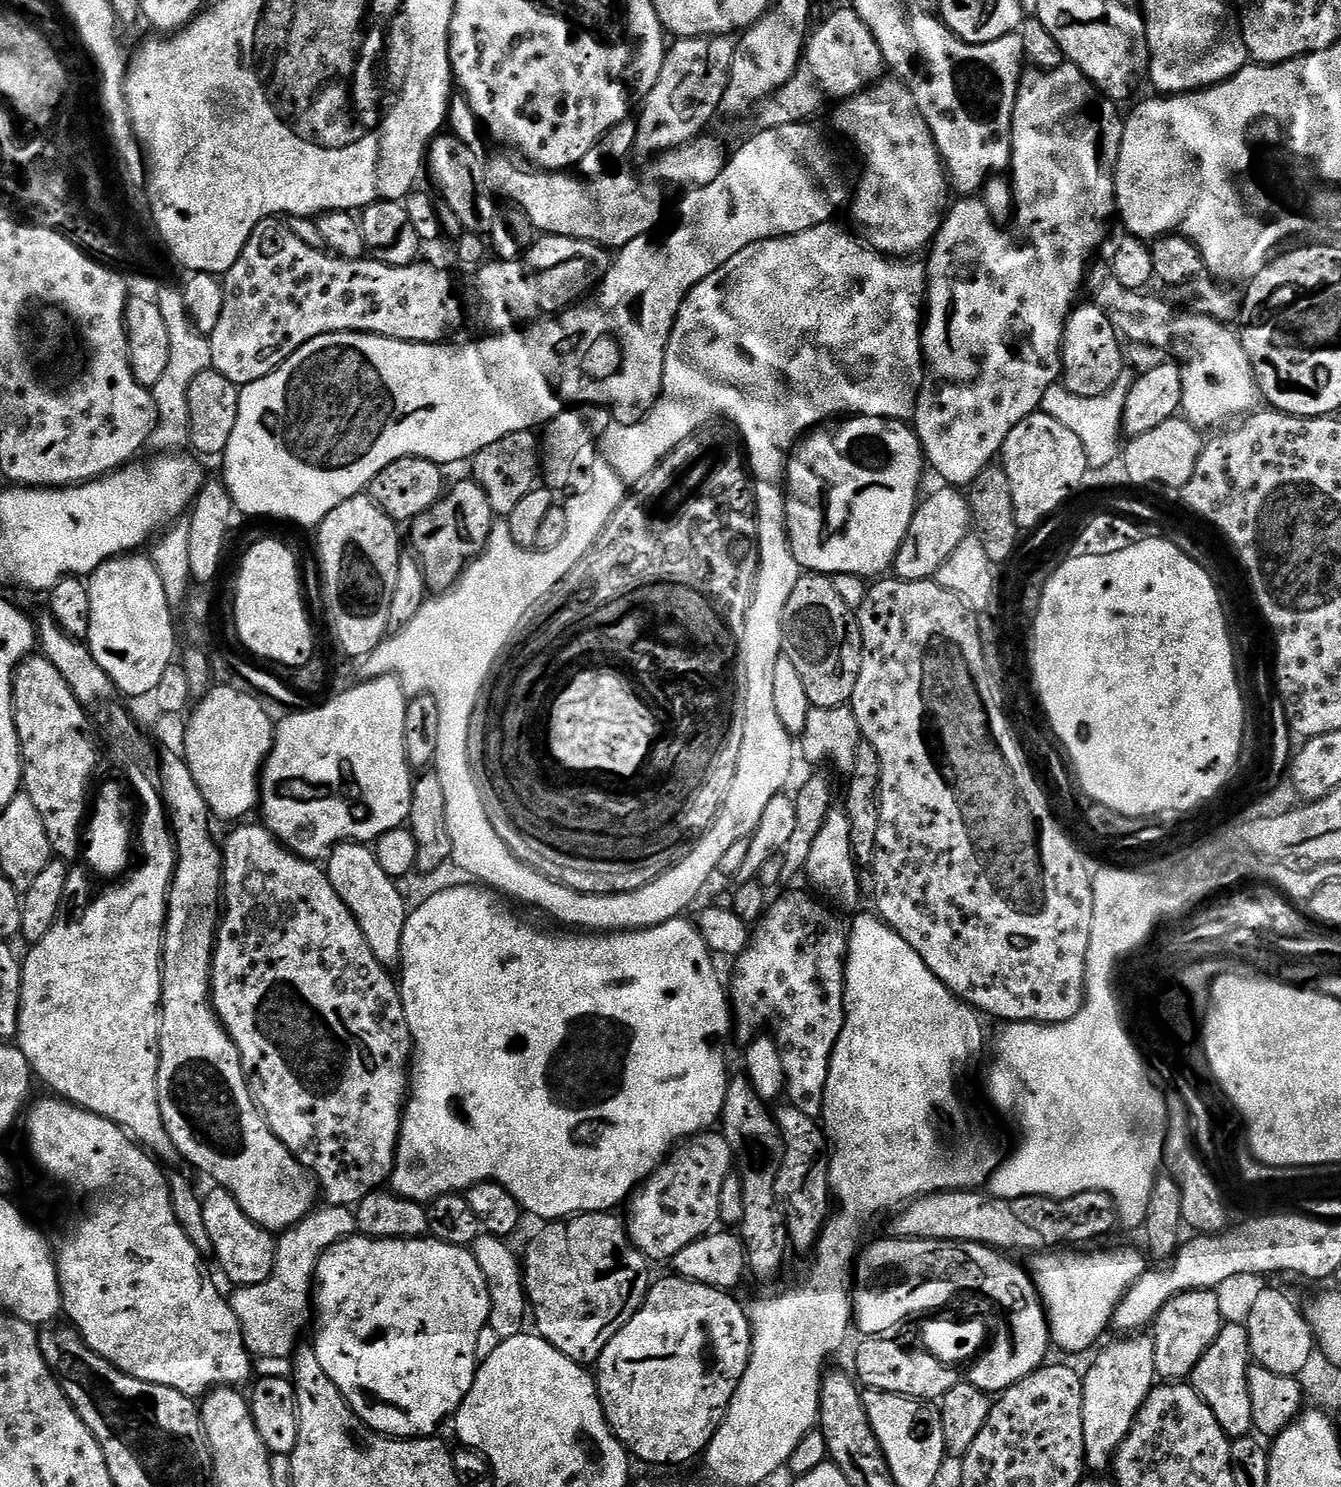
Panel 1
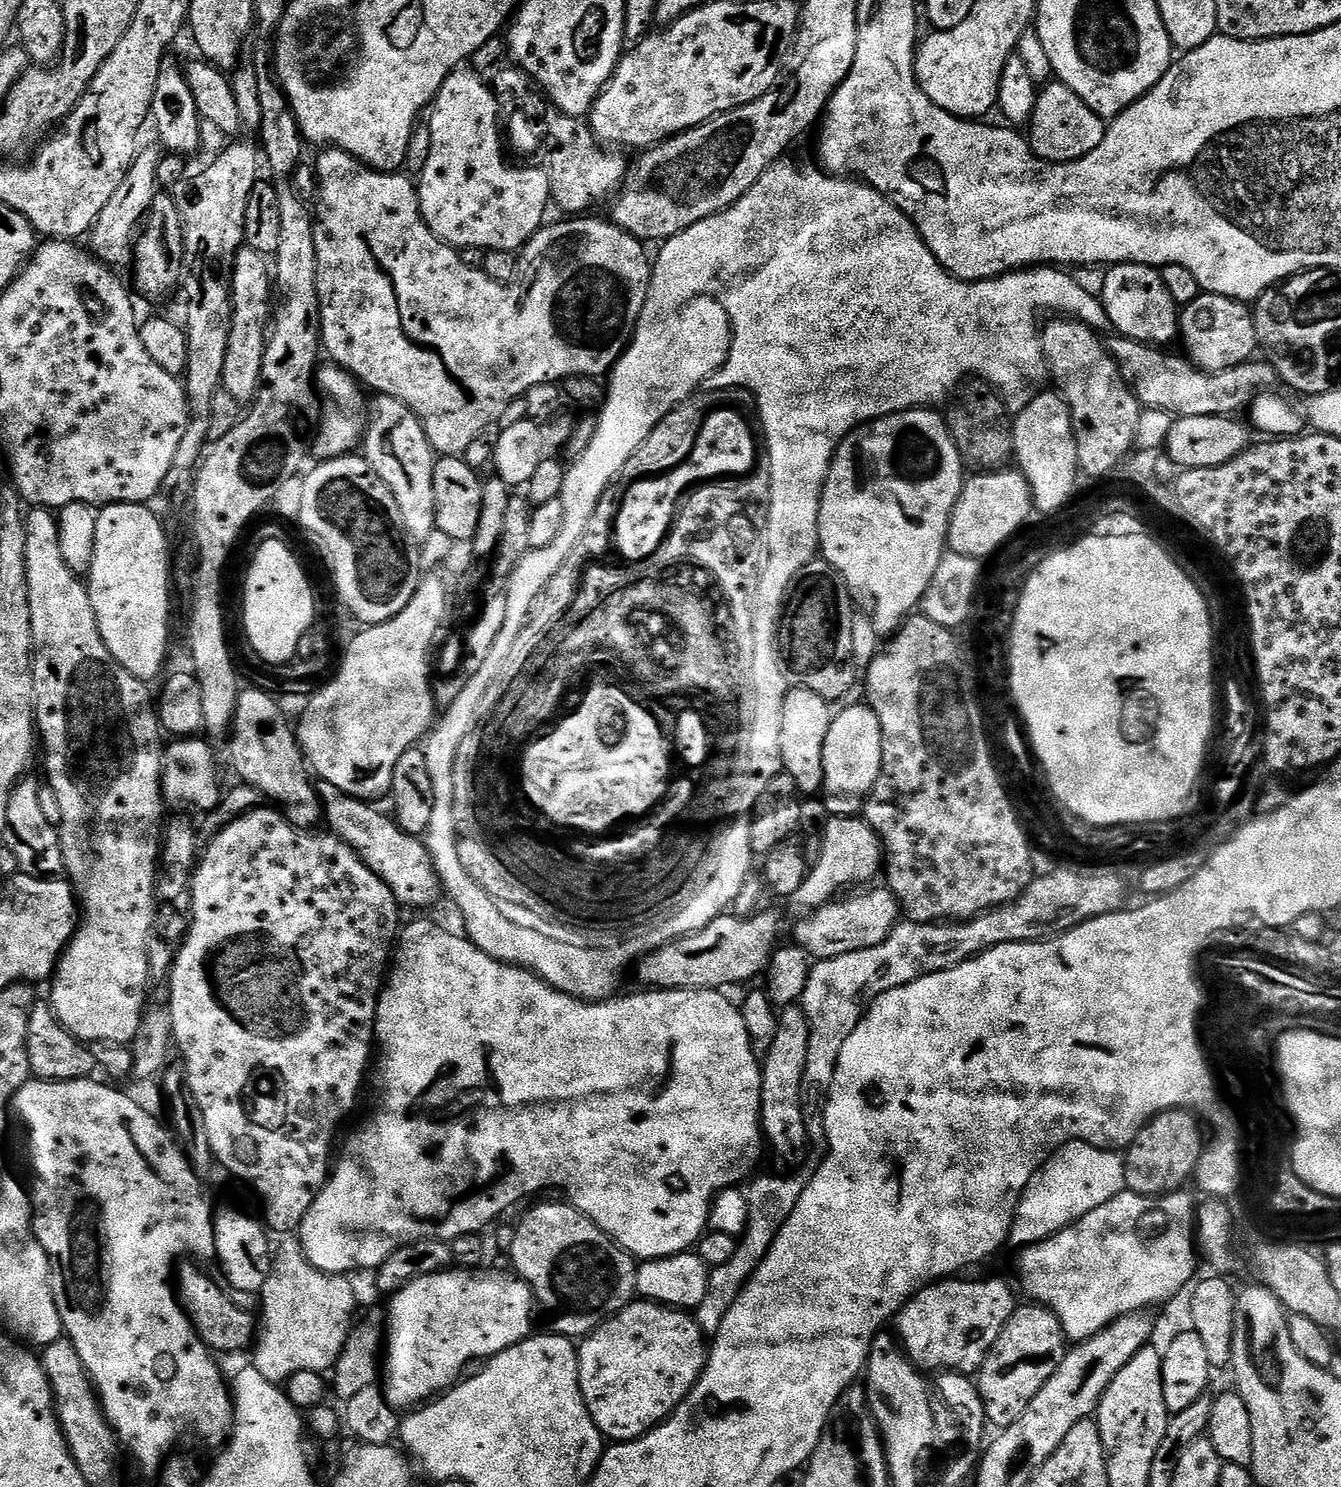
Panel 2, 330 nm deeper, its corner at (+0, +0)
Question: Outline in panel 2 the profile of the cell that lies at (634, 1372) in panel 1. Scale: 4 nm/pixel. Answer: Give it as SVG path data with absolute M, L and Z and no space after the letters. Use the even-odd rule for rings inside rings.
M640 1298L627 1304L617 1316L611 1316L595 1332L583 1337L578 1344L578 1355L580 1389L592 1421L598 1426L601 1436L612 1442L623 1442L639 1440L676 1411L676 1407L700 1381L708 1358L708 1348L706 1333L687 1311L653 1304L651 1300Z

